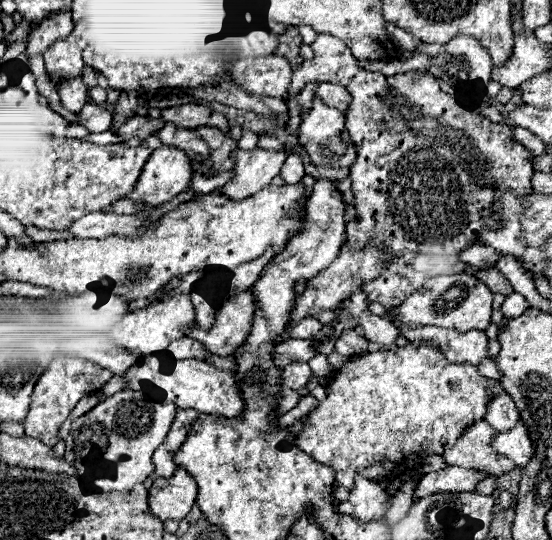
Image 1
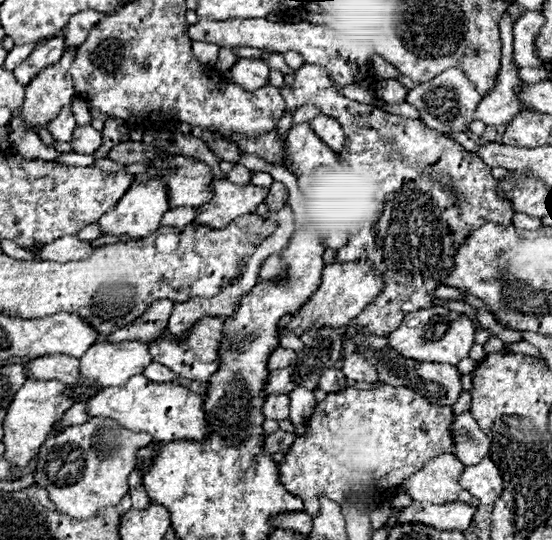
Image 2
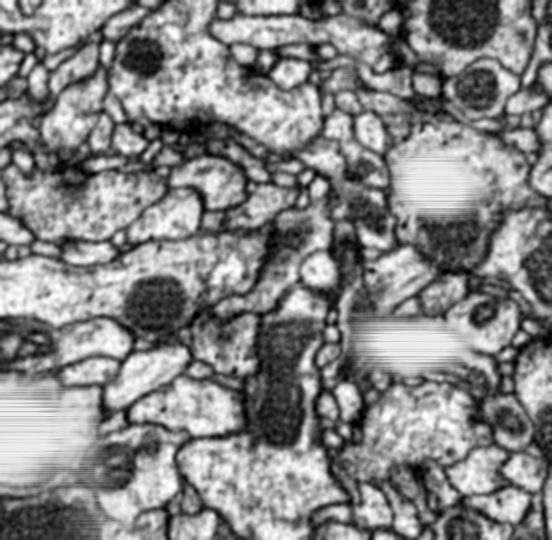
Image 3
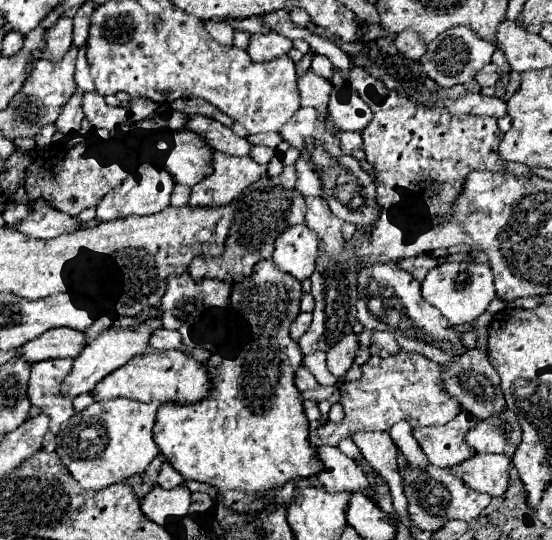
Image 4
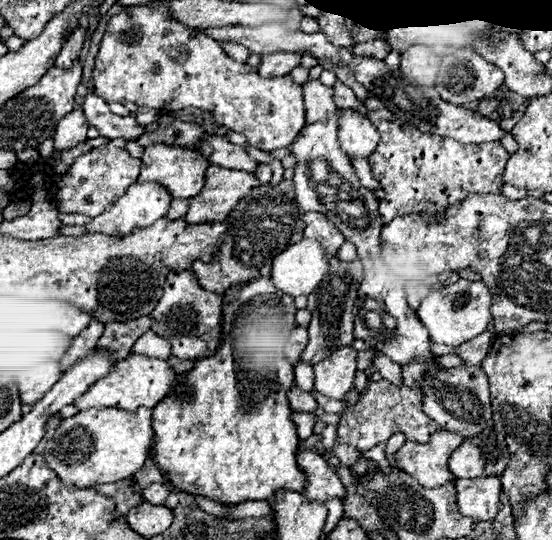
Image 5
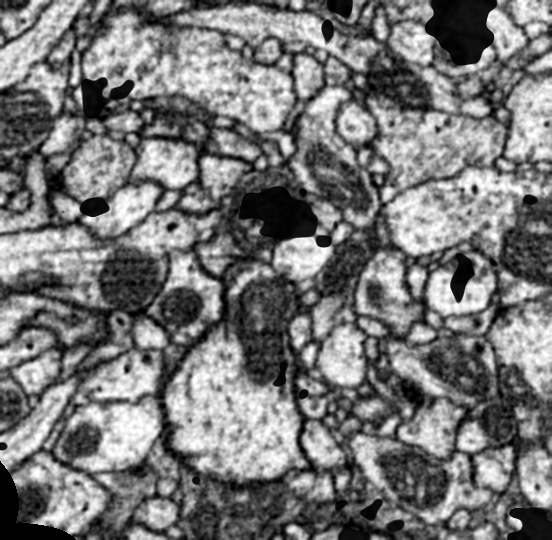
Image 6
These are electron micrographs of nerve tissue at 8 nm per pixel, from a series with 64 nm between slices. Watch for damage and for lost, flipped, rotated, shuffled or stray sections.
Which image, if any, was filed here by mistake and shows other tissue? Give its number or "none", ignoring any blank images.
none

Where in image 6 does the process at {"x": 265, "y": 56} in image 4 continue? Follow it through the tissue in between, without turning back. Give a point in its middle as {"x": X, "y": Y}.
{"x": 270, "y": 51}

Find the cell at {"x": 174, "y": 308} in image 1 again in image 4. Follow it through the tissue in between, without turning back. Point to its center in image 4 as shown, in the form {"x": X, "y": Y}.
{"x": 113, "y": 349}

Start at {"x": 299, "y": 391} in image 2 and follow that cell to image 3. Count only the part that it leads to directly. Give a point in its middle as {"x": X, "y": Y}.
{"x": 349, "y": 397}

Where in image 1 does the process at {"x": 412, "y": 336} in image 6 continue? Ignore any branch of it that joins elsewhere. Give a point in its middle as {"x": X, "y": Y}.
{"x": 387, "y": 410}

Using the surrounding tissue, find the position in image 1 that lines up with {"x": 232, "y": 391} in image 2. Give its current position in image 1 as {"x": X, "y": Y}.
{"x": 254, "y": 361}

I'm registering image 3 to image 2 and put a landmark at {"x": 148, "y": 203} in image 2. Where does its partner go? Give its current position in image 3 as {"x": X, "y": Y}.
{"x": 188, "y": 204}

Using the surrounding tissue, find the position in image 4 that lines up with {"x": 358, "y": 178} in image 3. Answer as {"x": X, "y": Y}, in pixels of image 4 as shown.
{"x": 333, "y": 150}

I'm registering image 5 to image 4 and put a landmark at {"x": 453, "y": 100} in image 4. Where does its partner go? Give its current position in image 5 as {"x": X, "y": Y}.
{"x": 459, "y": 124}

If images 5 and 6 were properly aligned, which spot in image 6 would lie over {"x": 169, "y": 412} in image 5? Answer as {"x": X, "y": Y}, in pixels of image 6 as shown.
{"x": 177, "y": 401}

